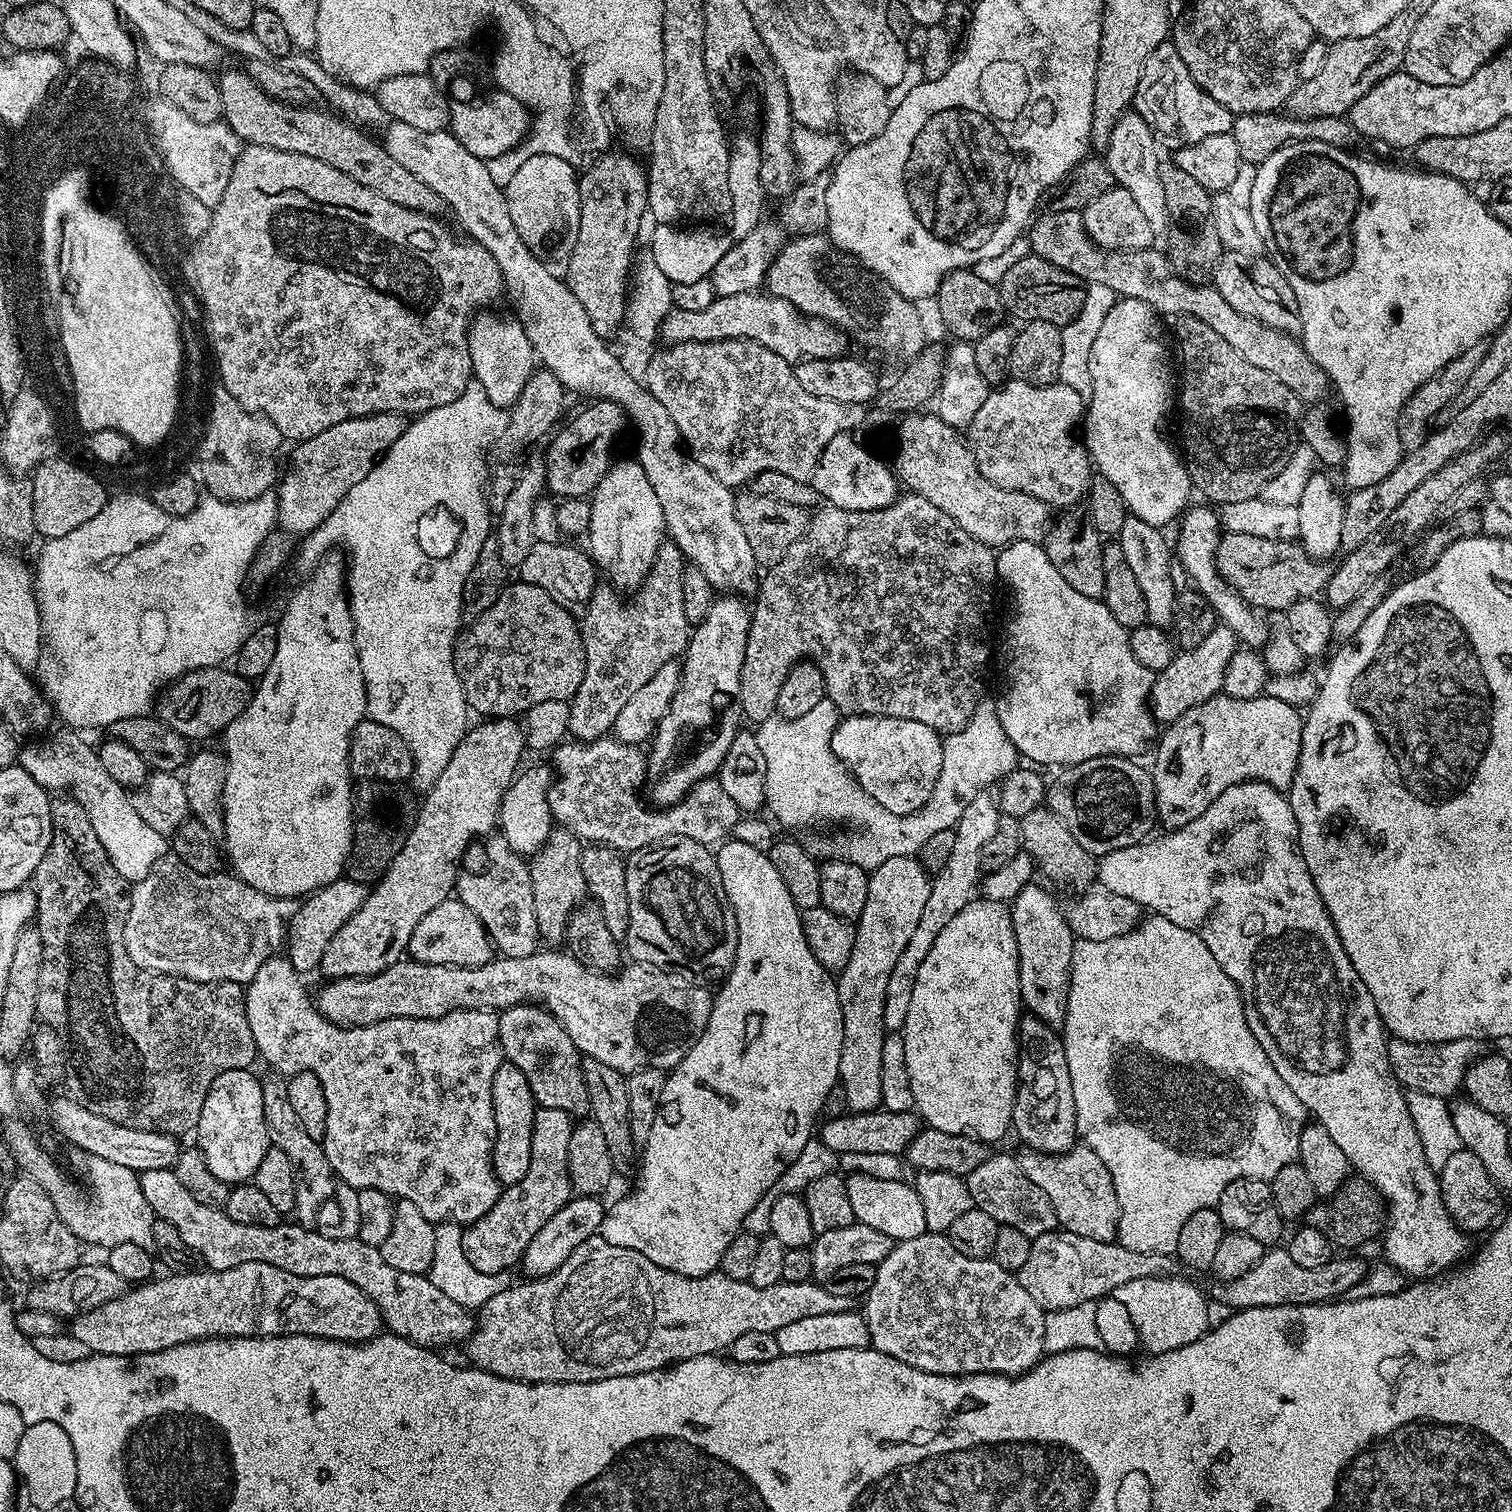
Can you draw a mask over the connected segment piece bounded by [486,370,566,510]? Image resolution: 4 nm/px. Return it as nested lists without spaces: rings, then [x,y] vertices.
[[[537,370],[532,373],[526,382],[522,394],[510,409],[510,419],[506,430],[498,434],[498,438],[490,446],[488,451],[488,483],[486,495],[489,509],[499,510],[503,508],[506,498],[510,498],[510,490],[520,480],[520,475],[527,464],[532,444],[536,444],[548,431],[553,431],[552,423],[560,416],[564,408],[564,396],[566,389],[554,373],[547,370]]]

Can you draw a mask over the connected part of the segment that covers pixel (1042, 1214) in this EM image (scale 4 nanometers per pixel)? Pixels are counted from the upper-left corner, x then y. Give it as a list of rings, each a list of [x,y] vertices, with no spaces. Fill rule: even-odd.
[[[989,1155],[988,1160],[982,1162],[982,1166],[975,1168],[966,1177],[966,1183],[975,1208],[990,1214],[990,1218],[994,1218],[997,1224],[1014,1226],[1014,1230],[1022,1230],[1022,1234],[1033,1238],[1057,1231],[1054,1207],[1046,1194],[1026,1178],[1015,1155]]]

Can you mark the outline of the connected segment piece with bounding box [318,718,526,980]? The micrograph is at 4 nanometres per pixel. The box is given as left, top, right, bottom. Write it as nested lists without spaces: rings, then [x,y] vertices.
[[[488,718],[480,722],[477,728],[476,725],[469,727],[458,750],[454,750],[454,758],[446,762],[446,770],[442,770],[432,787],[423,793],[424,804],[422,800],[411,821],[402,850],[394,854],[394,862],[390,862],[382,879],[371,885],[366,902],[362,902],[362,906],[358,906],[356,913],[344,923],[342,930],[338,930],[334,938],[330,938],[330,946],[326,946],[326,954],[322,954],[319,975],[324,975],[328,980],[363,978],[378,974],[401,960],[408,951],[408,943],[418,922],[422,922],[422,918],[430,914],[434,906],[453,895],[458,869],[468,845],[477,838],[487,837],[497,827],[500,804],[518,775],[521,767],[520,755],[523,752],[526,752],[526,745],[524,729],[519,719]]]

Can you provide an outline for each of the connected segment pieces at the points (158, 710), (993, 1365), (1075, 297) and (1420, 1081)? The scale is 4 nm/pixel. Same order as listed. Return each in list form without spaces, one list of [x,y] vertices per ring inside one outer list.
[[[231,667],[199,668],[171,681],[159,693],[154,712],[189,742],[208,742],[215,732],[216,735],[223,733],[230,722],[234,722],[234,718],[238,718],[242,710],[246,710],[246,706],[252,701],[253,691],[250,681],[245,676],[239,676]]]
[[[921,1231],[921,1236],[912,1236],[893,1243],[890,1254],[882,1258],[882,1262],[876,1265],[874,1274],[874,1286],[870,1286],[868,1295],[863,1301],[862,1315],[868,1324],[871,1347],[877,1348],[882,1354],[890,1354],[890,1358],[898,1358],[898,1362],[906,1362],[906,1366],[914,1366],[918,1370],[926,1370],[926,1374],[938,1374],[939,1376],[973,1376],[989,1372],[999,1376],[1020,1376],[1023,1372],[1029,1372],[1035,1364],[1045,1355],[1043,1346],[1043,1324],[1046,1310],[1030,1298],[1030,1294],[1022,1286],[1022,1282],[1011,1272],[1002,1270],[998,1262],[992,1259],[979,1260],[978,1258],[966,1258],[966,1254],[958,1254],[954,1246],[949,1242],[947,1235],[938,1232]]]
[[[1031,254],[1014,262],[1014,266],[1010,266],[1006,274],[1002,274],[998,287],[1002,306],[1009,317],[1017,316],[1020,322],[1037,320],[1057,326],[1069,324],[1080,313],[1086,291],[1084,281],[1074,274],[1058,270],[1058,266]]]
[[[1458,1038],[1450,1042],[1410,1042],[1409,1040],[1389,1039],[1388,1057],[1390,1070],[1394,1078],[1408,1092],[1434,1094],[1445,1098],[1452,1098],[1455,1092],[1459,1093],[1464,1087],[1464,1072],[1486,1055],[1483,1039]]]

